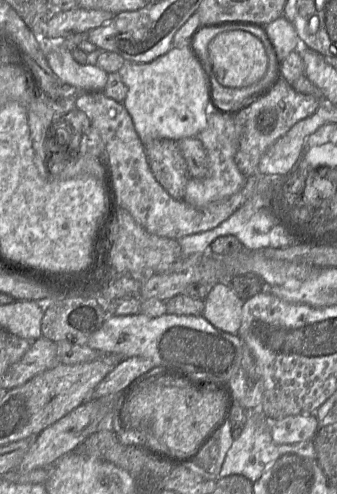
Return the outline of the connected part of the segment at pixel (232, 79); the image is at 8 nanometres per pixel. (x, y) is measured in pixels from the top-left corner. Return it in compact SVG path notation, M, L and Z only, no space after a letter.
M230 30L216 35L208 45L208 54L216 80L224 87L244 88L259 82L268 67L262 41L251 33Z

